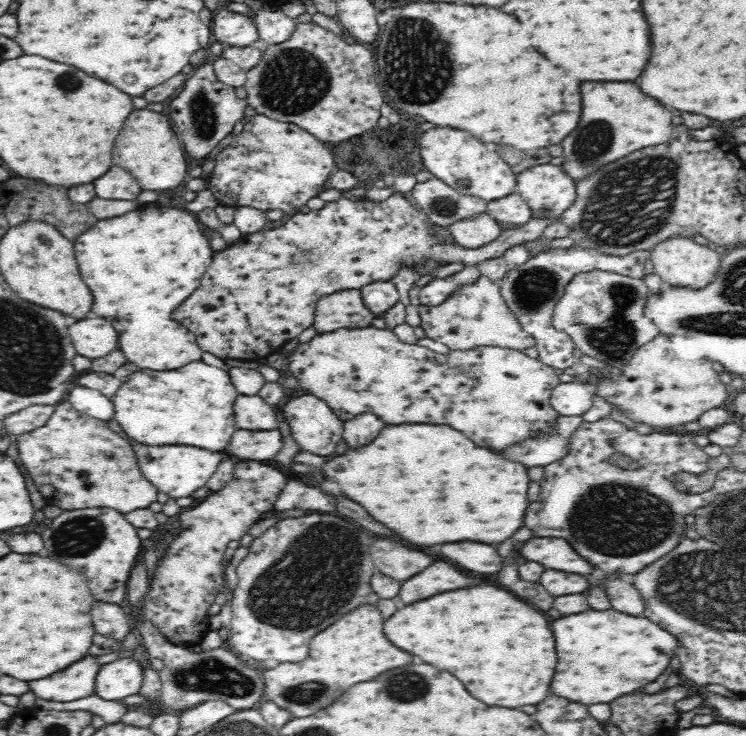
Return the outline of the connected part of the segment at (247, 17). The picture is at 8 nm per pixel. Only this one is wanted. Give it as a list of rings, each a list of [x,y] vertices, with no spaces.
[[[218,8],[212,14],[210,25],[213,40],[231,47],[250,46],[259,39],[252,14],[239,14]]]

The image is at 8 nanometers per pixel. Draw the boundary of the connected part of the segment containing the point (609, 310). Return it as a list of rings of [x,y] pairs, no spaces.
[[[592,270],[568,282],[553,312],[553,325],[564,330],[583,354],[602,360],[608,367],[622,368],[644,344],[659,334],[652,320],[645,318],[649,290],[642,279]]]

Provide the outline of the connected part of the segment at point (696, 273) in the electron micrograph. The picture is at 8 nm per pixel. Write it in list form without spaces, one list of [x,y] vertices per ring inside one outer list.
[[[672,237],[661,245],[656,245],[651,250],[651,260],[654,271],[663,284],[670,288],[693,289],[693,292],[710,285],[718,277],[721,268],[721,255],[706,245],[697,244],[694,238],[686,240],[684,237]]]

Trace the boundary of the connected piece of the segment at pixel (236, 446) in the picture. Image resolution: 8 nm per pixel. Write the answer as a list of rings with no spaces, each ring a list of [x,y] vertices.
[[[236,430],[228,452],[242,460],[270,460],[282,450],[280,430]]]

